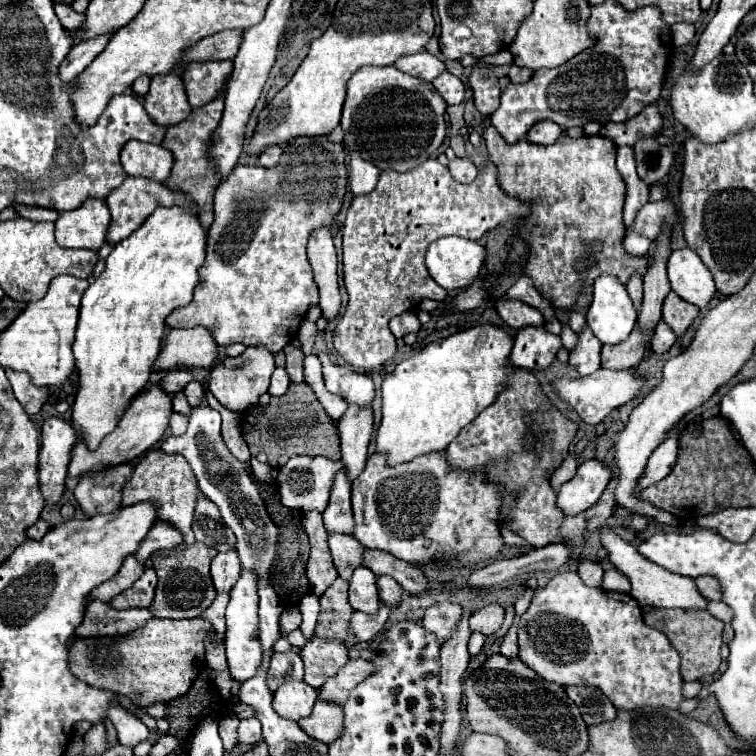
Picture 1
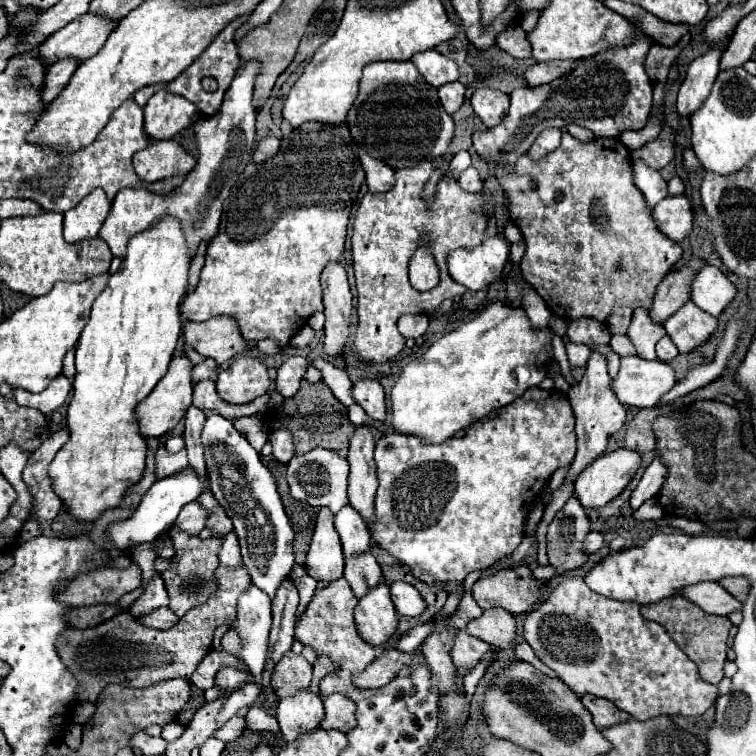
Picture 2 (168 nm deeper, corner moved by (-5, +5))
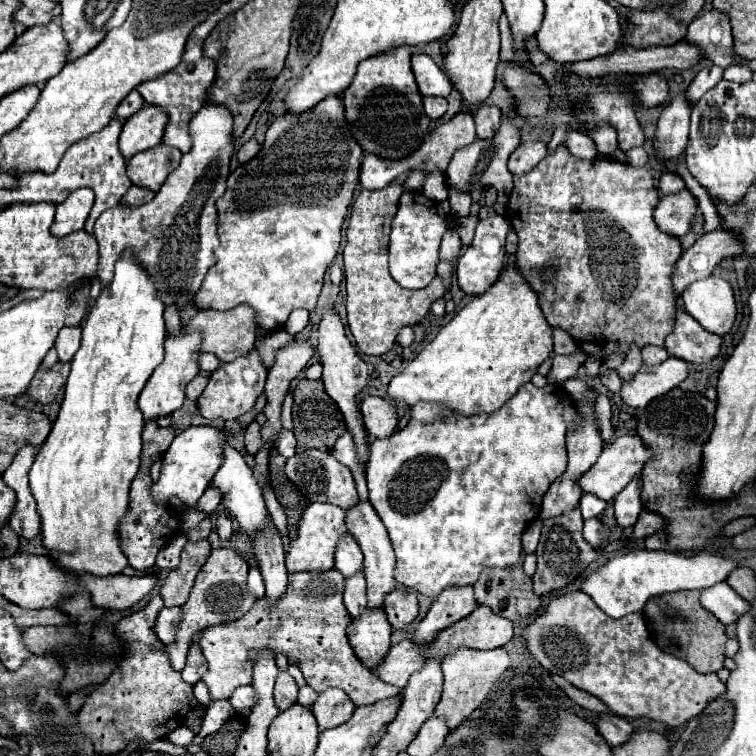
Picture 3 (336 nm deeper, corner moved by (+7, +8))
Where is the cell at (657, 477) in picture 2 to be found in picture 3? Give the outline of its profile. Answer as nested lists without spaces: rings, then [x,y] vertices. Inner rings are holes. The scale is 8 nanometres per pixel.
[[[640,474],[632,478],[632,482],[614,498],[614,510],[616,510],[616,522],[626,528],[634,526],[638,520],[638,514],[642,512],[640,502],[640,490],[642,490],[642,478]]]

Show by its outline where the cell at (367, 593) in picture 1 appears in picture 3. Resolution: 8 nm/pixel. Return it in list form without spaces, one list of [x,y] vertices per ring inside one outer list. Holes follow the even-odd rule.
[[[366,608],[362,616],[350,622],[348,640],[356,656],[366,668],[376,666],[390,648],[392,626],[384,616],[382,608]]]

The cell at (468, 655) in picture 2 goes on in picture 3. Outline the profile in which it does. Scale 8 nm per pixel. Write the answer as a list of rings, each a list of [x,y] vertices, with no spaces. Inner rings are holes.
[[[460,646],[444,656],[442,672],[444,672],[444,692],[442,700],[438,702],[434,714],[444,716],[450,730],[458,728],[488,696],[492,684],[508,670],[510,658],[502,648],[494,650],[472,650],[468,646]]]

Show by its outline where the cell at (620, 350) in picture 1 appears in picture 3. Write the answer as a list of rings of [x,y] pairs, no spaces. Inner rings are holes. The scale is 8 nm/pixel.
[[[714,230],[702,234],[694,246],[682,252],[674,266],[672,286],[676,300],[680,300],[684,288],[696,280],[702,280],[712,274],[714,266],[724,258],[734,258],[742,252],[740,240],[726,230]]]

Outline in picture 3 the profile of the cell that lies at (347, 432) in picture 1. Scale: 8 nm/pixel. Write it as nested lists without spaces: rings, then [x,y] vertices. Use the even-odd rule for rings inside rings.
[[[360,500],[358,504],[354,504],[352,508],[346,510],[346,524],[348,524],[348,532],[358,540],[362,552],[364,552],[364,574],[366,574],[366,582],[368,582],[368,606],[382,606],[384,596],[388,592],[392,592],[396,588],[392,570],[394,570],[394,550],[388,538],[388,532],[382,524],[382,520],[378,518],[376,510],[372,508],[370,502]]]

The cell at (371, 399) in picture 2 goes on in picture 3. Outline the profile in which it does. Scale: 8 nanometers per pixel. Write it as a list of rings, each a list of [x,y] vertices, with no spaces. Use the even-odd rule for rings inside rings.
[[[366,396],[360,402],[360,412],[364,416],[364,426],[370,436],[390,436],[396,430],[398,416],[396,408],[384,398]]]

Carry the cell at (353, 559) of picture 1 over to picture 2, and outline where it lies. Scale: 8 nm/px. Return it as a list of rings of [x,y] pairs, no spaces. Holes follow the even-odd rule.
[[[370,551],[364,555],[356,555],[352,559],[346,559],[344,579],[350,583],[356,599],[362,599],[370,589],[374,589],[380,583],[380,577],[382,577],[380,565],[376,563]]]

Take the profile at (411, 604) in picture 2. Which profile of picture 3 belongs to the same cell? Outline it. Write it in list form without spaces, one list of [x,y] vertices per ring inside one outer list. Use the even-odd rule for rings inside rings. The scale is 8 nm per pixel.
[[[396,588],[384,600],[384,610],[388,614],[388,622],[394,630],[408,626],[418,616],[418,600],[416,594],[406,588]]]

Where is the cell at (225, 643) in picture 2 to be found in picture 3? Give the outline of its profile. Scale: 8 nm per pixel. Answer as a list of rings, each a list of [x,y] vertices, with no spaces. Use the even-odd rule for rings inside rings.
[[[336,570],[318,574],[290,574],[286,594],[276,602],[276,606],[266,608],[266,600],[262,598],[240,620],[202,630],[198,644],[208,660],[208,672],[202,676],[202,682],[208,686],[210,700],[230,698],[236,686],[250,684],[252,662],[256,660],[258,650],[266,646],[276,654],[284,652],[290,662],[300,666],[308,686],[312,686],[316,692],[322,692],[312,706],[320,732],[344,724],[356,706],[370,706],[378,700],[400,694],[400,688],[372,676],[372,672],[360,664],[358,656],[348,644],[346,626],[352,618],[344,608],[342,592],[344,576],[340,576]]]

